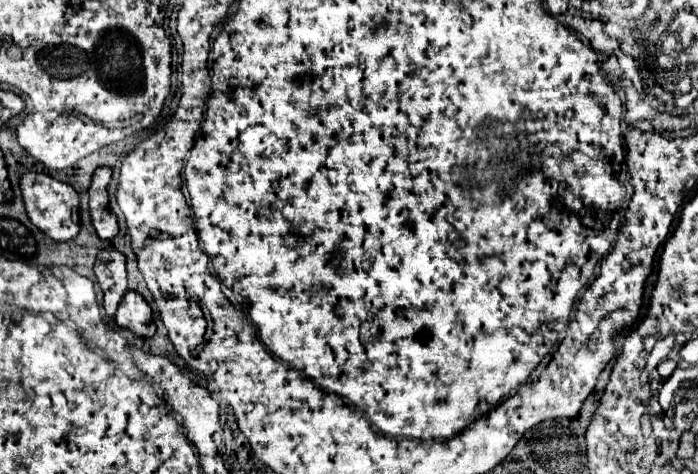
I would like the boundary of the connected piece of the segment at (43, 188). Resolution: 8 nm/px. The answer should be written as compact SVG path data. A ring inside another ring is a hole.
M26 172L20 176L20 190L24 198L24 206L28 212L30 222L42 230L46 236L58 240L58 242L68 242L80 232L80 198L76 190L64 182L54 180L48 174L36 174L36 172Z

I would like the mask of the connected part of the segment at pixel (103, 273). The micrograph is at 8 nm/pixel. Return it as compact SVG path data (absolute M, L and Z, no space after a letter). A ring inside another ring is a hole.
M104 248L98 252L94 274L104 292L104 310L108 318L114 318L120 300L128 292L126 284L126 256L114 248Z

